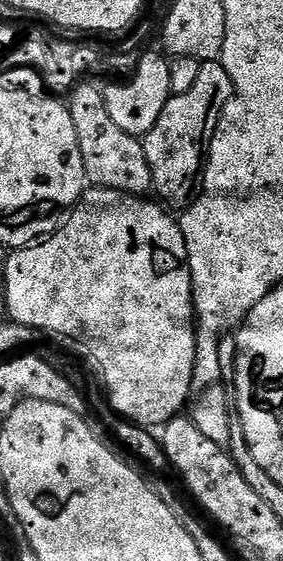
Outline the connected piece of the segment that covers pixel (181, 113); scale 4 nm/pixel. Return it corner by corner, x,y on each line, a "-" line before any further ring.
221,59
203,62
196,83
184,94
171,96
160,118
156,118
156,126
152,126
150,133
142,140
142,149
154,175
153,191
159,192
171,209
185,210
200,198
206,178
204,174
195,175
201,152
210,153
212,138
218,132
222,117
224,98
232,94
232,78
228,78
228,70
224,70

